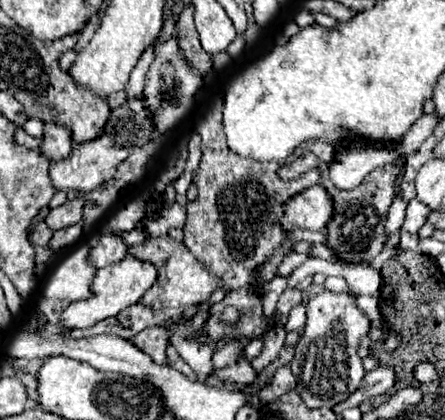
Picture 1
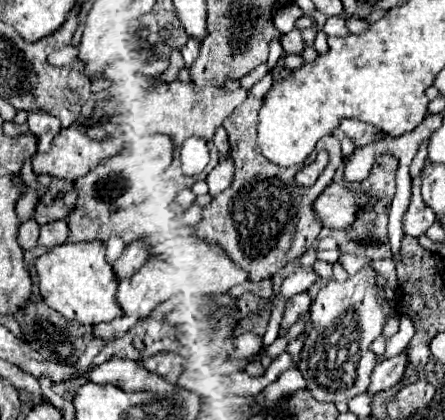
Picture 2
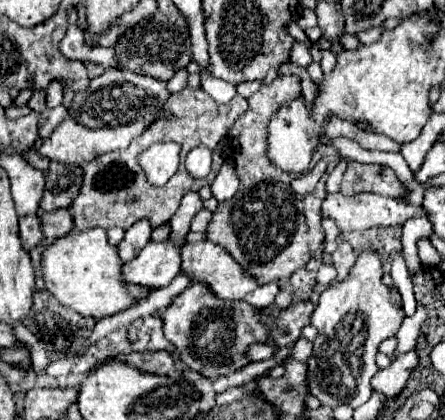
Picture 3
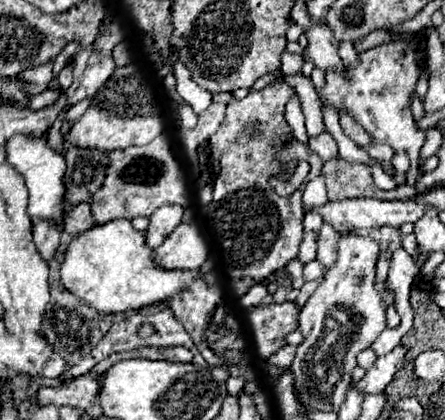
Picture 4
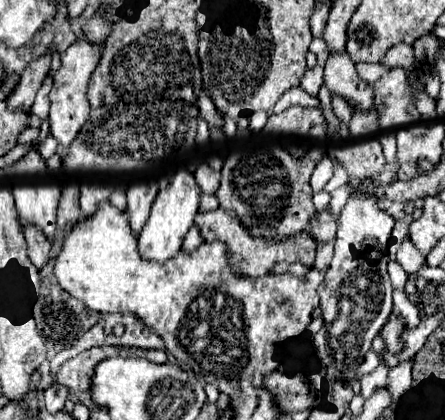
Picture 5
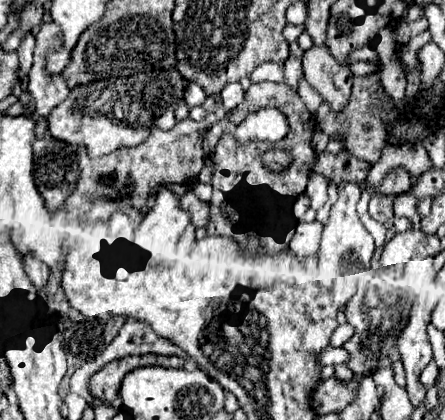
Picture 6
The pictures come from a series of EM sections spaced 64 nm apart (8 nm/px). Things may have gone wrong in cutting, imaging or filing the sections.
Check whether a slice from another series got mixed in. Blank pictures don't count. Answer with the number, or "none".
none

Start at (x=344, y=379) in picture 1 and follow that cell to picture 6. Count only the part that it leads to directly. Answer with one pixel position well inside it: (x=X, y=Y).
(x=379, y=312)

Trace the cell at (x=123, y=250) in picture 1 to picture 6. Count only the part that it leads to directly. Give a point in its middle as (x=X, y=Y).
(x=122, y=226)

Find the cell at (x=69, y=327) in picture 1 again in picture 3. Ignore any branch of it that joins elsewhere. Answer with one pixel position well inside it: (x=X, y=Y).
(x=159, y=264)

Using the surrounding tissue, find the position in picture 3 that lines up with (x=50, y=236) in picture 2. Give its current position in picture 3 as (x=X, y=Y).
(x=48, y=226)

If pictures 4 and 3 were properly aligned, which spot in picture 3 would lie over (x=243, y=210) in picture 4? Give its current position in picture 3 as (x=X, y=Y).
(x=263, y=202)

